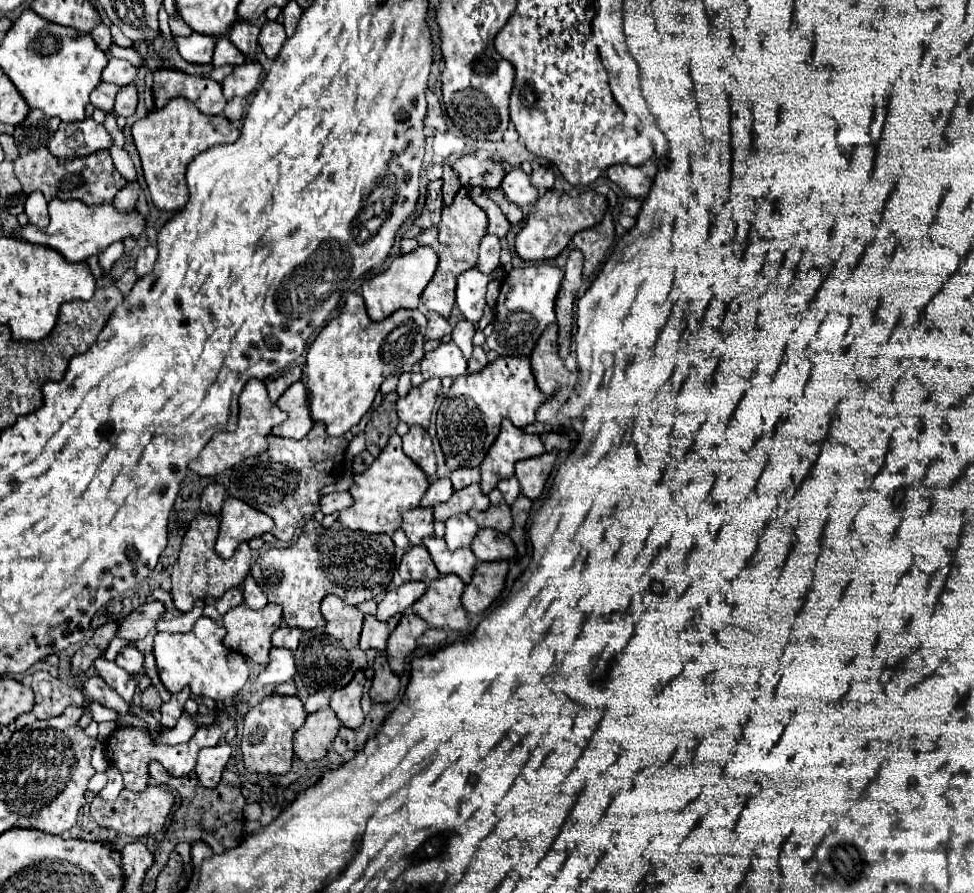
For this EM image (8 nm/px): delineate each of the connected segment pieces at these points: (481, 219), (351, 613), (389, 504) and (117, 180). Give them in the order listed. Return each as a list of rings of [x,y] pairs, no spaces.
[[[461,189],[453,203],[449,207],[443,207],[443,215],[437,227],[423,231],[417,241],[423,247],[431,247],[437,257],[439,257],[439,265],[437,271],[433,275],[433,279],[429,281],[429,285],[425,287],[421,299],[423,305],[431,311],[437,311],[441,317],[449,317],[453,305],[455,305],[455,283],[457,277],[461,273],[465,273],[467,269],[473,269],[479,257],[479,243],[481,239],[487,235],[487,215],[467,197],[467,191]]]
[[[327,595],[321,601],[321,613],[327,621],[325,627],[305,631],[301,643],[295,651],[297,673],[305,687],[313,689],[341,689],[345,687],[353,675],[361,669],[367,669],[365,651],[359,647],[359,633],[363,627],[363,613],[357,607],[347,605],[335,595]]]
[[[395,433],[371,467],[361,475],[353,475],[353,485],[349,493],[353,495],[355,503],[353,507],[339,513],[339,523],[351,531],[391,535],[401,527],[401,513],[419,507],[419,501],[427,487],[429,487],[427,475],[403,453],[401,437]]]
[[[41,147],[27,155],[21,155],[15,161],[15,175],[21,181],[25,193],[41,191],[49,201],[55,197],[57,199],[79,199],[85,205],[111,203],[113,197],[117,195],[117,191],[121,191],[127,185],[125,177],[121,177],[121,173],[115,169],[113,159],[111,159],[109,151],[105,151],[105,149],[97,151],[93,155],[87,155],[87,157],[57,161],[55,157],[51,157],[51,153],[45,147]]]

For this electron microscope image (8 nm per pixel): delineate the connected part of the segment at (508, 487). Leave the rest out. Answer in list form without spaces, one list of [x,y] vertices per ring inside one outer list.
[[[509,477],[509,479],[499,481],[497,489],[503,493],[503,497],[505,497],[505,501],[507,501],[509,505],[513,505],[513,503],[515,503],[515,497],[521,495],[521,485],[519,485],[517,477]]]

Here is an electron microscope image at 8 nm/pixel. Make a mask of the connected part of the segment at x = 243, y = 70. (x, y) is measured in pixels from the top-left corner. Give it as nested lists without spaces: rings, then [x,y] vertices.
[[[257,61],[235,67],[235,71],[231,75],[227,75],[221,83],[223,97],[227,101],[231,101],[235,97],[247,97],[257,87],[259,75],[261,75],[261,65]]]

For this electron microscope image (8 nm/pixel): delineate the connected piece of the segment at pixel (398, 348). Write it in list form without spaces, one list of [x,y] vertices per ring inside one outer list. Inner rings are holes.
[[[351,293],[341,313],[321,329],[307,351],[301,381],[309,395],[307,407],[311,417],[323,421],[331,437],[345,435],[367,413],[387,375],[397,373],[401,365],[405,365],[405,371],[411,371],[421,361],[425,327],[427,319],[417,309],[401,309],[375,323],[365,313],[363,297]]]

